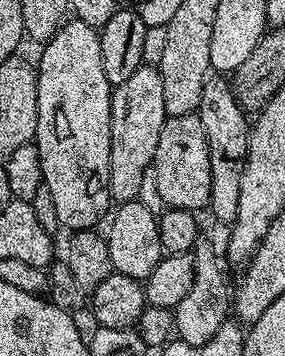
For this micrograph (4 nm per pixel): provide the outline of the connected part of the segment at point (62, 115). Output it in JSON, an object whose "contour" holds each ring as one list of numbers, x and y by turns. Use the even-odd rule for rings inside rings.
{"contour":[[70,18,41,48,42,57,36,60,38,121,33,143,39,150,42,183,52,194,63,229,90,230,112,204,108,186,112,86,104,78,100,32]]}

